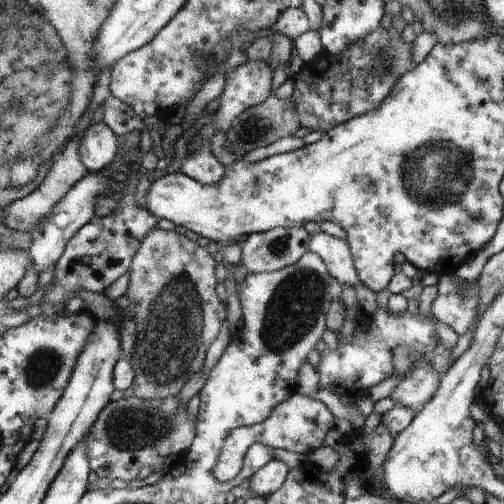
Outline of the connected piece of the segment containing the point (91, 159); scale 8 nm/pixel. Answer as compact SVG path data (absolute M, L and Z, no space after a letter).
M104 122L91 124L80 140L80 160L88 172L100 171L116 160L118 136Z

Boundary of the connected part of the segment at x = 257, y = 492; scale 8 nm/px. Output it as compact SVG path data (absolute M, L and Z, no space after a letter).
M278 459L271 460L262 468L258 469L250 478L251 496L262 496L262 498L274 494L282 488L286 480L289 468Z

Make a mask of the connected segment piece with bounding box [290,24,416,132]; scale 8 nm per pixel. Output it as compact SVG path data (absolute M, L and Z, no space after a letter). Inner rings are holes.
M380 24L374 32L350 44L340 54L331 56L322 50L321 56L305 63L294 78L290 100L296 106L300 126L311 132L328 132L351 118L378 108L400 76L415 67L412 47L412 42L403 41L402 32L396 32L392 26L386 29Z

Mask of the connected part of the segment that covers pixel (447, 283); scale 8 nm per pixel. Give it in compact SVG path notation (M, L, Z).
M455 272L439 276L437 287L438 296L430 306L433 316L448 324L458 336L466 334L466 330L477 324L474 322L480 292L477 280L467 282L461 273Z

